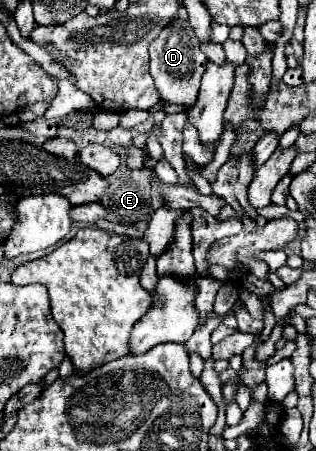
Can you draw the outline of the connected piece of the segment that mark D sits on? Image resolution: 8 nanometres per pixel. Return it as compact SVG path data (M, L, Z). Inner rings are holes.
M174 19L174 23L164 27L162 33L150 43L150 73L154 77L160 99L166 105L192 107L198 99L200 79L204 75L206 65L208 57L200 51L200 43L188 21Z

